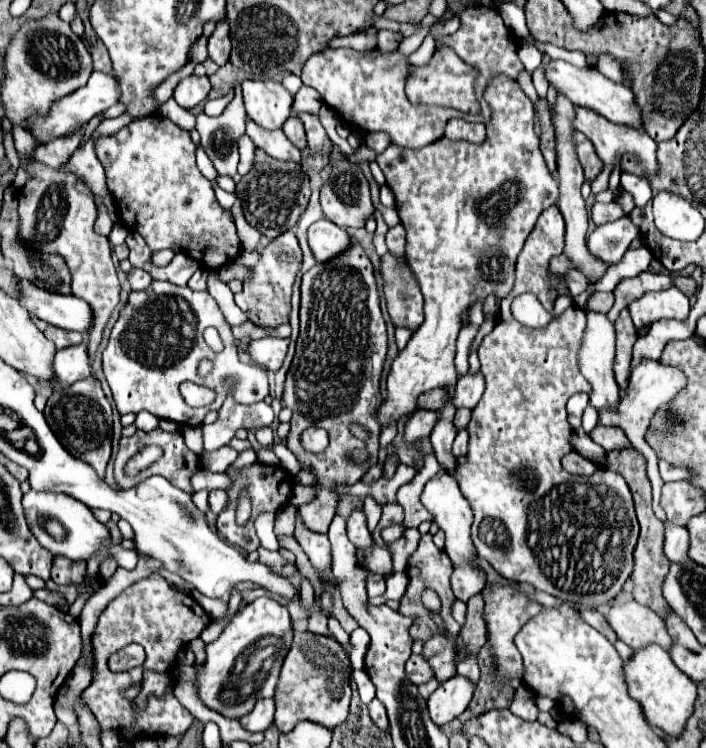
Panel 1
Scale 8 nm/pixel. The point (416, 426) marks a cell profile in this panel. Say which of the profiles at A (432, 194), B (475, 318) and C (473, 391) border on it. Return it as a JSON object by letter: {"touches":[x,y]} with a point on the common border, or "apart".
{"A":{"touches":[434,424]},"B":"apart","C":"apart"}

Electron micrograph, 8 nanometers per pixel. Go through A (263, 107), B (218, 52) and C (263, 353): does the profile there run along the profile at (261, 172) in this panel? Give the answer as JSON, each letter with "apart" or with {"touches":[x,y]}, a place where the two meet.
{"A":"apart","B":"apart","C":"apart"}

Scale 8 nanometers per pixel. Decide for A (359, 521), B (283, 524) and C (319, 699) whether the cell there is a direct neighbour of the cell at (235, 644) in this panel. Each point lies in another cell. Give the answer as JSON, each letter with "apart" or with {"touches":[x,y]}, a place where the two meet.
{"A":"apart","B":"apart","C":{"touches":[292,639]}}

